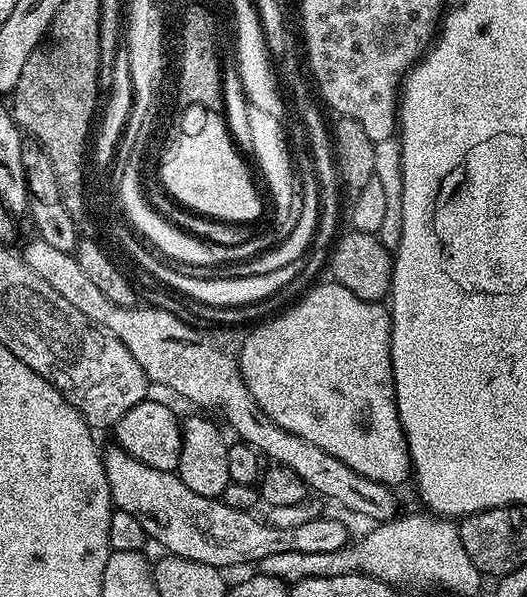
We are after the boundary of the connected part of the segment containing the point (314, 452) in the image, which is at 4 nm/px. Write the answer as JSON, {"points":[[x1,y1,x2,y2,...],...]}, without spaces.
{"points":[[38,235,32,236,32,241,24,249,21,249,21,259,29,267,29,271,33,271,39,278,45,279,45,283,49,283,49,287,53,287,53,291,57,291,57,295,61,295,71,306,77,307,77,311,81,311,81,315,85,315,85,319,89,319,94,325,100,325,117,339,121,339,121,343,125,343,125,347,129,347,129,355,133,355,133,359,137,359,137,363,141,363,141,371,145,371,148,382,155,384,156,381,157,384,172,389,177,396,184,397,191,405,196,405,199,408,196,410,210,411,212,414,220,413,231,424,231,429,235,432,234,436,238,440,244,441,246,445,252,445,260,455,266,460,268,457,271,463,276,466,296,473,310,492,312,489,313,492,320,493,321,496,328,497,331,501,336,501,341,508,348,509,349,512,356,513,359,517,368,517,371,521,387,523,400,512,399,505,395,502,396,490,392,486,382,485,379,481,374,481,357,471,353,471,353,467,341,463,341,459,329,455,329,451,321,451,321,447,309,443,309,439,301,439,301,435,293,435,289,431,285,431,285,427,273,423,273,419,269,419,269,415,265,415,265,411,261,411,261,407,257,403,257,399,253,399,249,387,245,387,245,379,239,370,238,360,232,354,230,357,217,342,210,341,205,334,199,333,203,331,200,331,196,326,187,325,181,319,175,318,169,311,152,307,147,303,118,305,105,299,104,293,87,278,85,270,82,269,81,263,77,263,73,253,57,251,57,247,45,243,45,239,41,239]]}

